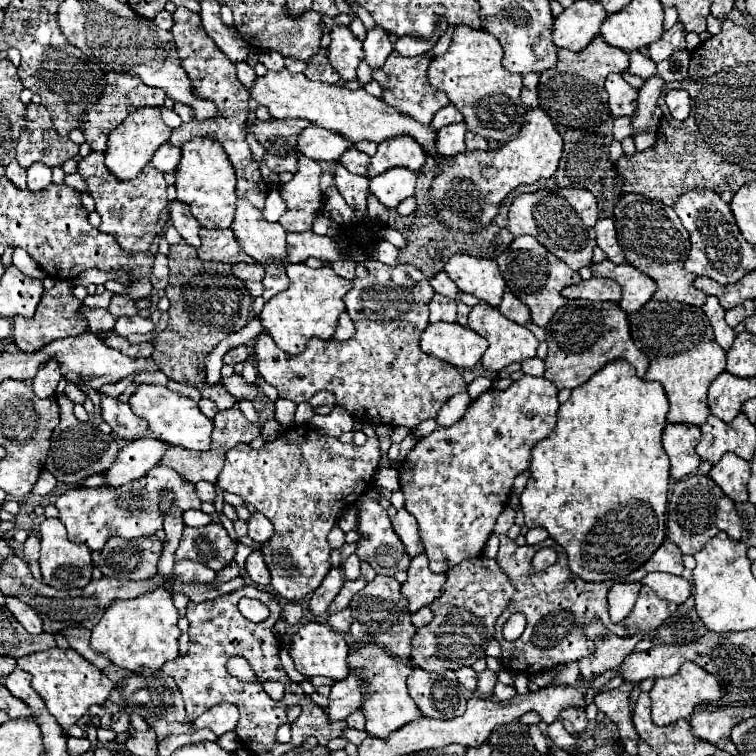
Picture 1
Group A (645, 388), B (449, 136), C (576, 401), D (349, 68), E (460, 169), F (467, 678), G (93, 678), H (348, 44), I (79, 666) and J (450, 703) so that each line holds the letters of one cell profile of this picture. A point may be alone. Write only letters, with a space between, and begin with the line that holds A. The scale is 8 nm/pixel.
A C
B
D H
E
F
G I
J

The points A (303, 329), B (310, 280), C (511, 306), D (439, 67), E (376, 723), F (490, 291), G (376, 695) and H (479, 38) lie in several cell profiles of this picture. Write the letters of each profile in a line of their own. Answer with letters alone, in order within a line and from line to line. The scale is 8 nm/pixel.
A B
C
D H
E G
F

